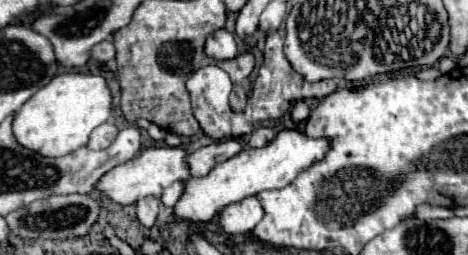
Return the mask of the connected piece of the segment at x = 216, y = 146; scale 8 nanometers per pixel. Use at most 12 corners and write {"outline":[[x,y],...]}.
{"outline":[[233,137],[189,155],[191,175],[207,175],[241,151]]}

